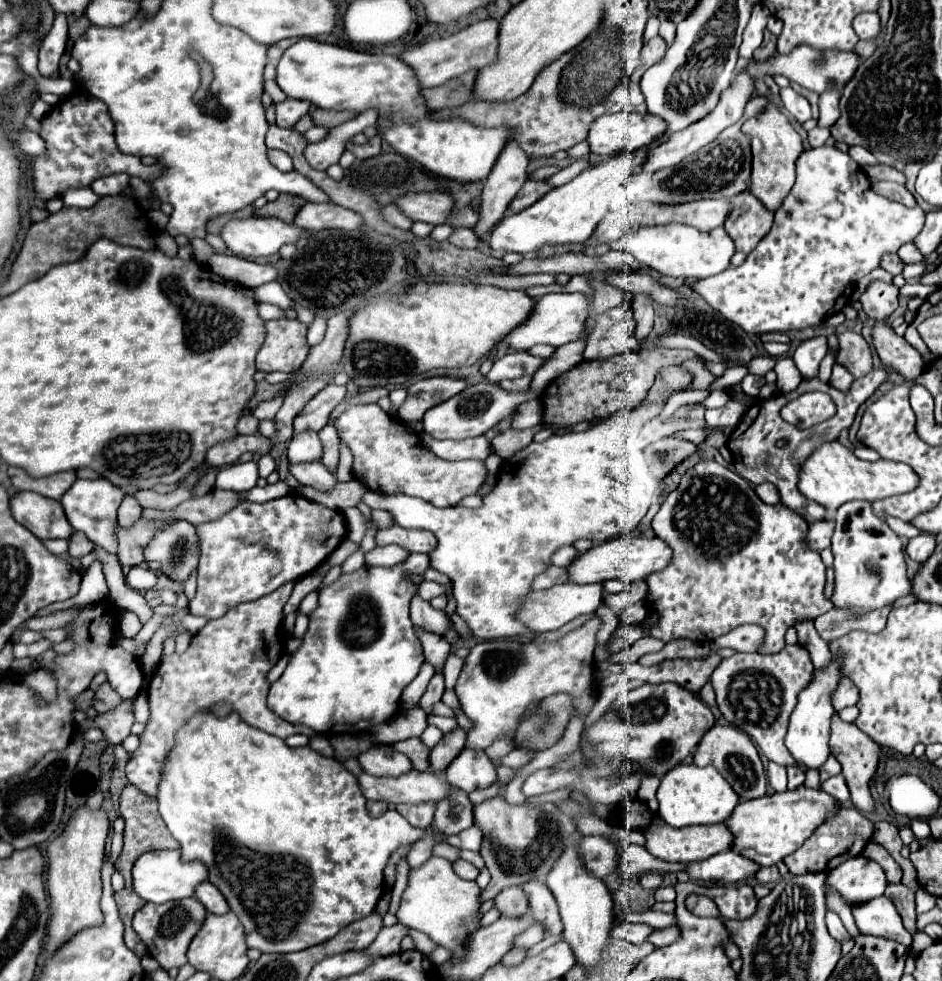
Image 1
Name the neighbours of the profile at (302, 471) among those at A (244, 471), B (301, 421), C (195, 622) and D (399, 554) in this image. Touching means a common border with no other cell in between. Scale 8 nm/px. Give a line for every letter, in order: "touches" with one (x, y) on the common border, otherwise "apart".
A: apart
B: apart
C: apart
D: apart

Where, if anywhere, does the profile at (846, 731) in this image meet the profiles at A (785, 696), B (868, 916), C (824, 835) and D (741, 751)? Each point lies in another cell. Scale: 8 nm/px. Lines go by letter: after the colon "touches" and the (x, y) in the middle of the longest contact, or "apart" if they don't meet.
A: apart
B: apart
C: touches (857, 808)
D: apart

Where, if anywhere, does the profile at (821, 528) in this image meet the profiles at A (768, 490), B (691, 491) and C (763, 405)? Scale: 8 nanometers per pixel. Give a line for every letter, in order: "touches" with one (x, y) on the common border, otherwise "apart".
A: apart
B: touches (806, 541)
C: touches (818, 520)

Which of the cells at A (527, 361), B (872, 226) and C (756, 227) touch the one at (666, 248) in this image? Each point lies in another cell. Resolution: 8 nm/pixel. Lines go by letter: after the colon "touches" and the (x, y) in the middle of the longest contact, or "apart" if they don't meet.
A: apart
B: touches (715, 274)
C: touches (731, 238)

